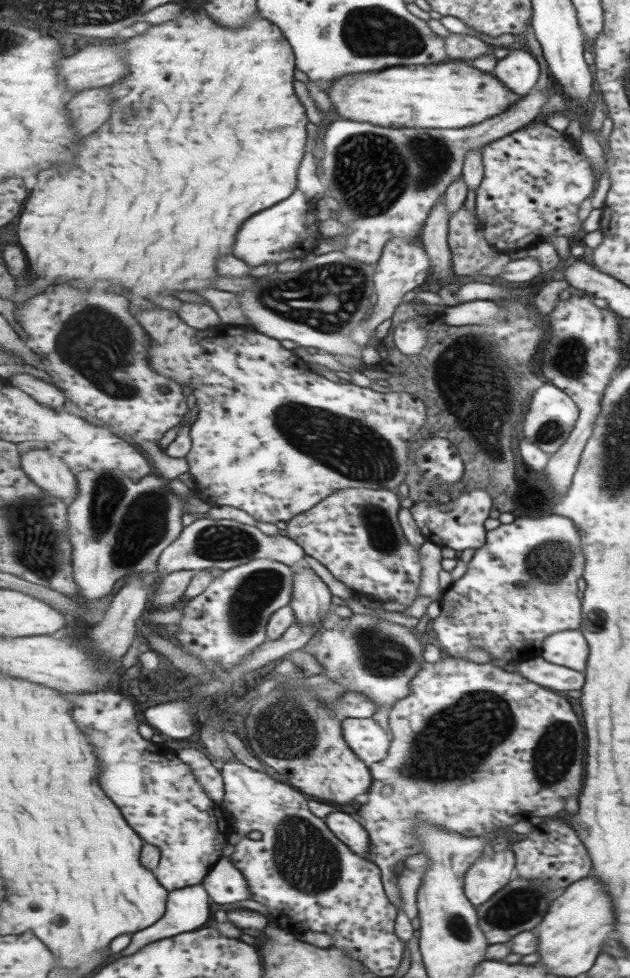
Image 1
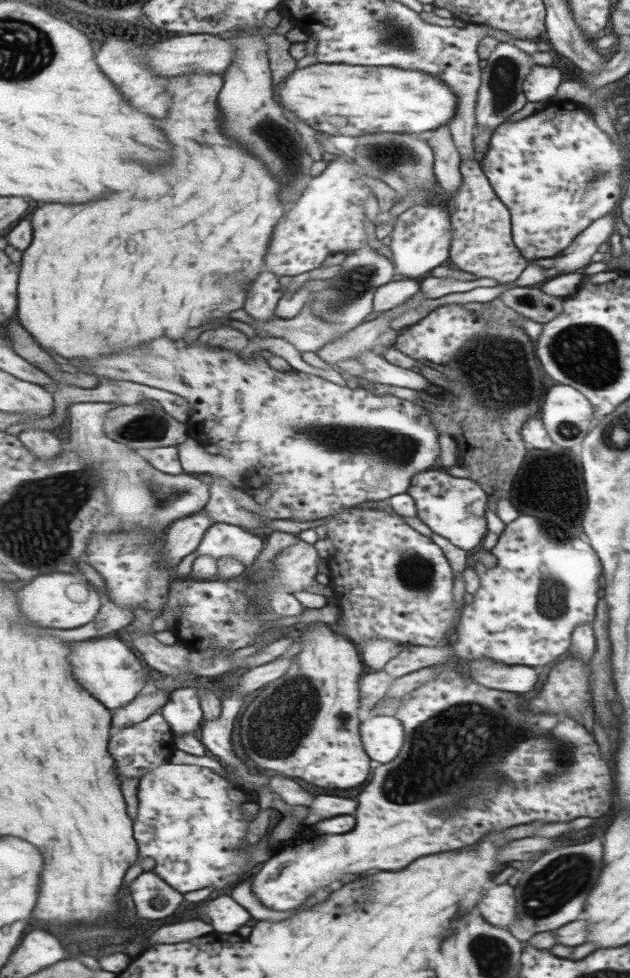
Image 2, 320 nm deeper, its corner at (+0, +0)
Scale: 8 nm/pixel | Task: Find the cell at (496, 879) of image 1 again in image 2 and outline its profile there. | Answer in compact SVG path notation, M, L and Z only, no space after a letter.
M501 884L491 888L483 902L479 904L483 916L487 918L487 922L491 922L495 926L509 929L514 926L517 920L517 896L515 896L515 888L509 884Z

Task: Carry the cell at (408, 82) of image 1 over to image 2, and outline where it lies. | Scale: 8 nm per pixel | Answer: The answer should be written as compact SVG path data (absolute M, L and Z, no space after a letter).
M313 64L295 70L279 90L279 98L289 110L309 126L333 136L434 131L453 120L459 104L459 96L453 94L449 83L395 66Z

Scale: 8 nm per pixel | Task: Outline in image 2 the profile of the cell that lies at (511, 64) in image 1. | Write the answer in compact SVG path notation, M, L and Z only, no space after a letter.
M535 66L524 82L524 93L530 102L547 102L563 84L563 72L553 66Z

